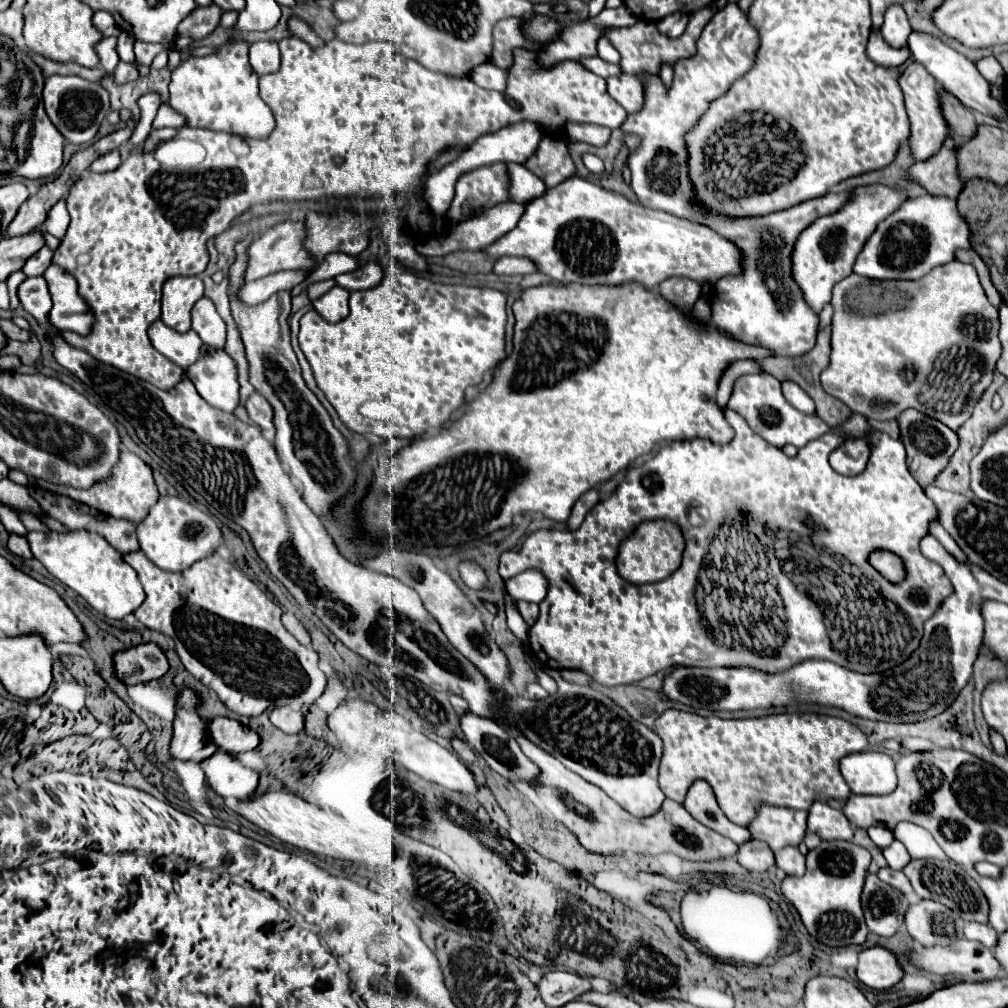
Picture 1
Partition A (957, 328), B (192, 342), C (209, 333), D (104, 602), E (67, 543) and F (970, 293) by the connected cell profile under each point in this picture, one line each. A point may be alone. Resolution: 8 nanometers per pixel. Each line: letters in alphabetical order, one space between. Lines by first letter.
A F
B
C
D E

